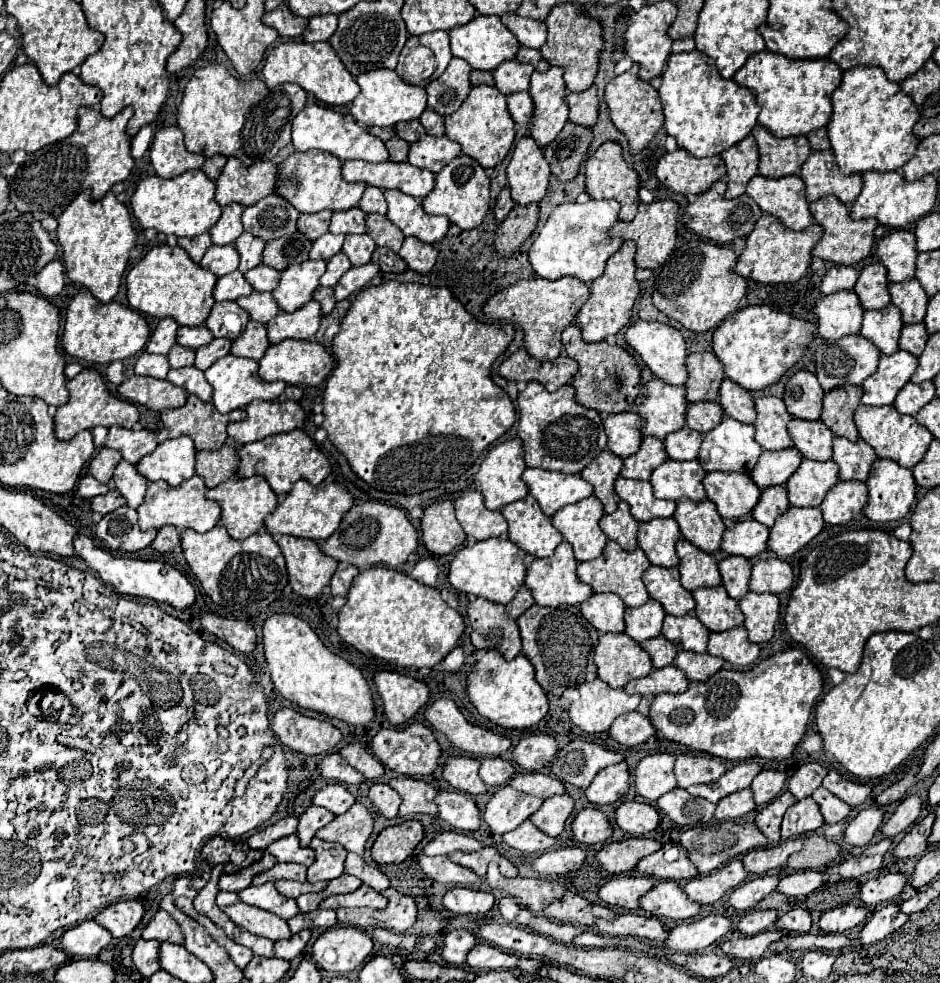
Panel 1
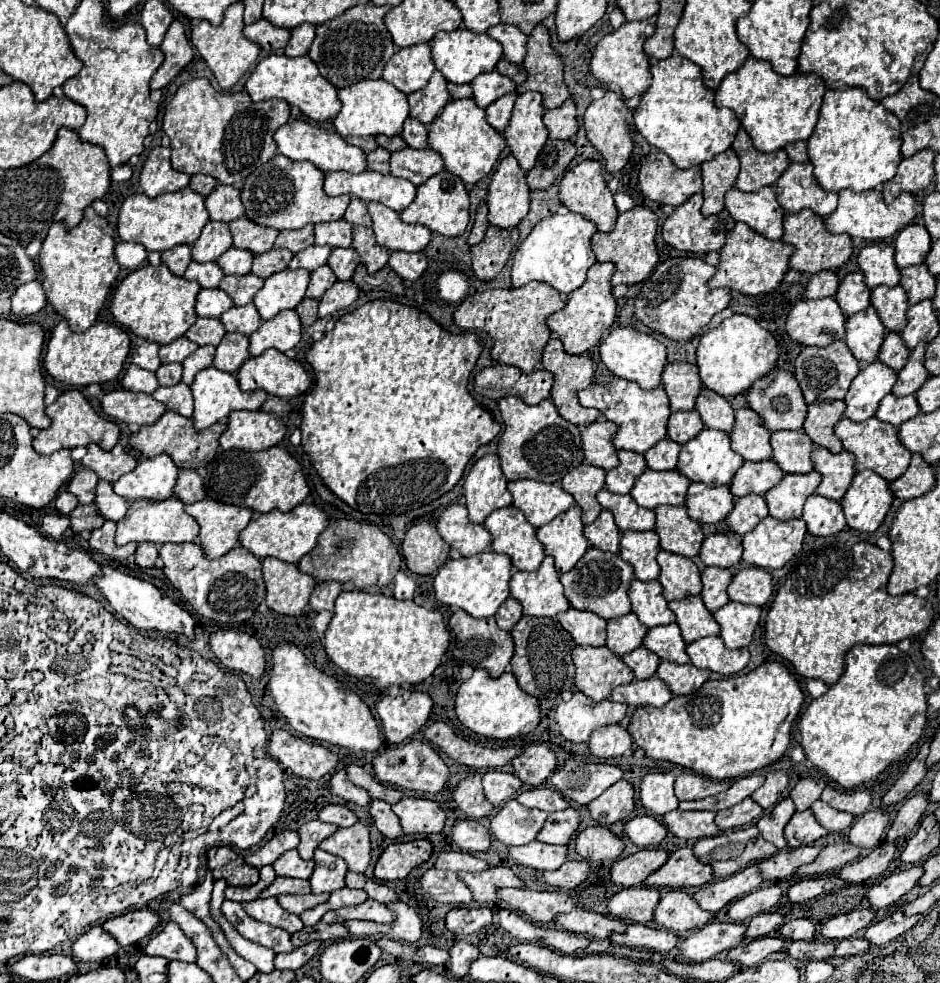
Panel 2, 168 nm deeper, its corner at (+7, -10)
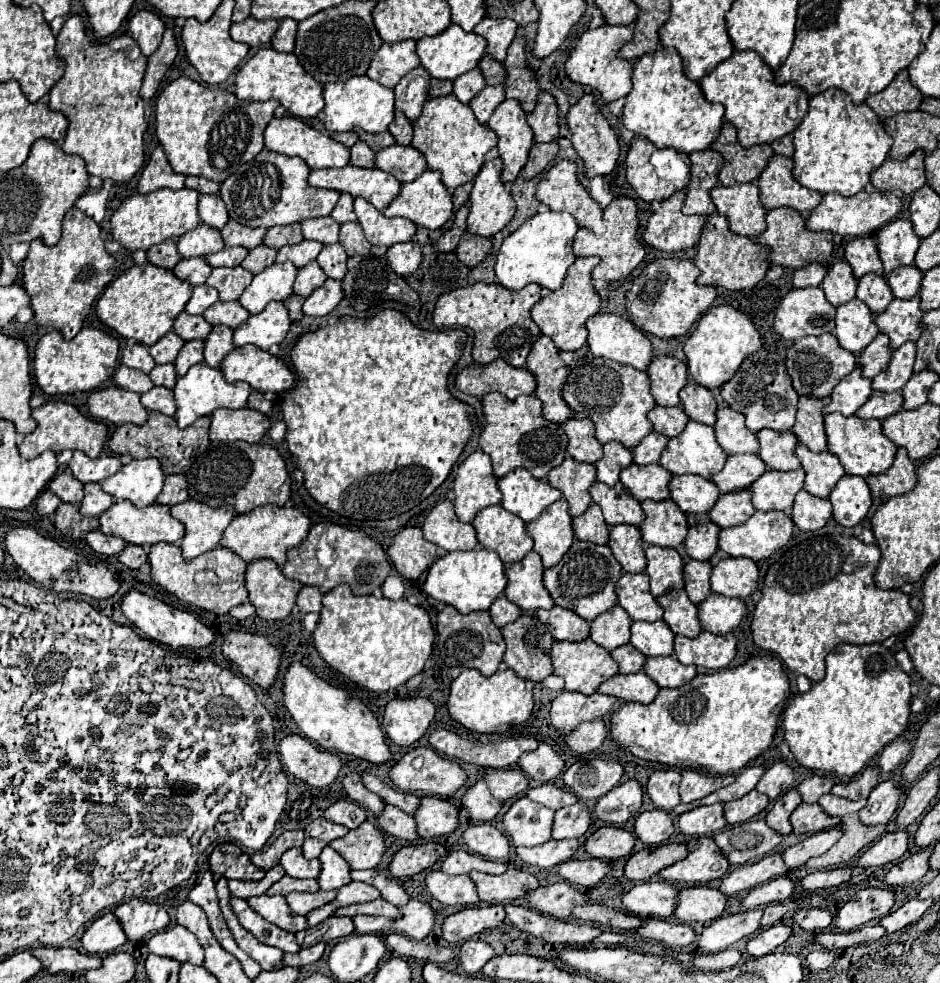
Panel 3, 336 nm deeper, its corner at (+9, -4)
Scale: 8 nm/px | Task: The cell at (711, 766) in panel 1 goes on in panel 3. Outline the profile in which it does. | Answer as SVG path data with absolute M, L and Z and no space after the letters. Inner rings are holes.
M684 770L682 772L682 782L680 782L680 796L682 796L682 802L694 802L694 800L700 800L728 784L732 784L736 780L734 774L728 774L728 776L706 776L706 774L700 774L696 770Z

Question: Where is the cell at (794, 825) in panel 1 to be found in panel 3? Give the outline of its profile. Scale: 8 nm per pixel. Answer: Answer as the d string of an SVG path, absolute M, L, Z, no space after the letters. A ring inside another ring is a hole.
M800 804L794 814L790 816L790 822L794 826L794 834L814 834L832 826L840 824L840 818L828 816L820 804Z

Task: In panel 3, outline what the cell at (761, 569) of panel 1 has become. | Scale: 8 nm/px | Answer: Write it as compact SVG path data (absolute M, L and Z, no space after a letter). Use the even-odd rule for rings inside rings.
M724 558L712 568L710 588L730 598L748 598L758 586L758 566L748 558Z

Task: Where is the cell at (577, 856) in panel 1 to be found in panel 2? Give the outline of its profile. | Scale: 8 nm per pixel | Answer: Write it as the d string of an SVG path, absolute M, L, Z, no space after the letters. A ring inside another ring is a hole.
M574 860L574 862L564 862L558 870L546 870L542 874L544 874L546 884L560 890L570 890L570 888L580 886L588 878L590 866L586 860L580 860L580 862Z

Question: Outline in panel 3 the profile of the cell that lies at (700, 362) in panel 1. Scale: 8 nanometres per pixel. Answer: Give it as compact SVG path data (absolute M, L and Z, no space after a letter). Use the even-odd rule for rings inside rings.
M658 356L646 370L650 378L650 394L658 406L678 406L678 392L688 384L688 368L672 356Z

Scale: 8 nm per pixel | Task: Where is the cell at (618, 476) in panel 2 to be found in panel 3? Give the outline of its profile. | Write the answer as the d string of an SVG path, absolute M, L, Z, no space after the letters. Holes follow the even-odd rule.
M606 442L604 444L604 456L598 460L596 466L596 480L604 482L608 486L614 486L618 482L618 474L622 468L626 468L632 462L632 452L624 448L620 442Z

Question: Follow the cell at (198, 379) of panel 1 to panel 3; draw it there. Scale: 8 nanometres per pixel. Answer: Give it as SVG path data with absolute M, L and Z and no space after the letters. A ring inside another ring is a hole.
M154 386L152 390L148 390L146 394L140 396L140 402L148 412L162 412L166 416L174 416L174 412L176 412L174 396L172 396L172 390L168 390L168 388Z

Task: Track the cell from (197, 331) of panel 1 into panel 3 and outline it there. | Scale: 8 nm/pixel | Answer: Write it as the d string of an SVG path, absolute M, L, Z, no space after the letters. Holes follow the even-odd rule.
M168 332L156 344L150 346L150 356L154 358L156 364L168 364L176 360L182 346L184 346L184 340L180 340L180 336L176 336L174 332Z

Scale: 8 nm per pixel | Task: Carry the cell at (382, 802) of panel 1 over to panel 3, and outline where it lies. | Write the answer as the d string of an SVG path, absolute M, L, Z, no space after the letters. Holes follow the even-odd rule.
M386 804L384 812L378 818L378 824L382 826L384 832L402 838L402 840L418 840L418 832L416 832L416 820L414 816L408 816L406 812L402 812L400 808Z

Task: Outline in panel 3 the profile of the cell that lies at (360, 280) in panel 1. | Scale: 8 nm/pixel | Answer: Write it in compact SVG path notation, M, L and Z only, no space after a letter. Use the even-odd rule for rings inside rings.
M328 278L318 290L314 290L306 298L306 302L302 306L302 312L306 316L326 316L338 306L338 302L342 298L344 298L344 294L340 292L340 282Z

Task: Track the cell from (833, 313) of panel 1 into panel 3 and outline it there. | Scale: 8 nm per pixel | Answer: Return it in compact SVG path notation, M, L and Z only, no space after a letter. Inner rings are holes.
M822 288L790 290L776 308L774 330L786 340L820 336L834 330L834 312Z

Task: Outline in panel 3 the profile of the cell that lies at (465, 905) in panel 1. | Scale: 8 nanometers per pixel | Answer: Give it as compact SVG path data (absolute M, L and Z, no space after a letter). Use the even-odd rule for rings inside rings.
M502 904L464 908L444 920L442 936L450 944L462 944L474 934L502 926L504 918L506 918L506 912Z

